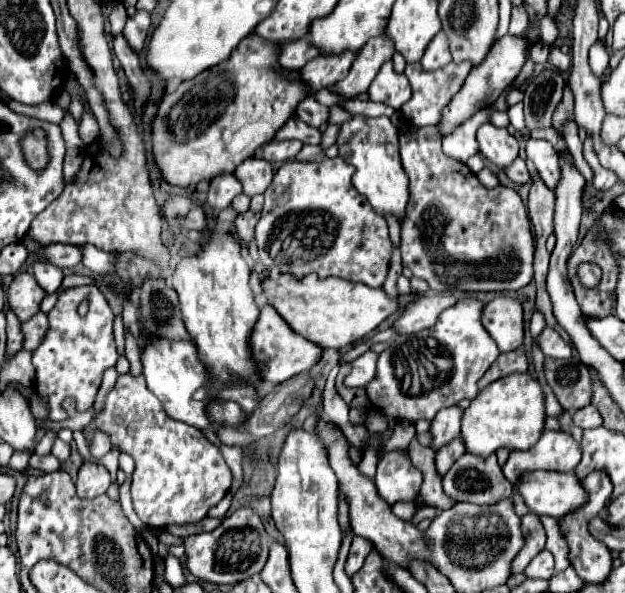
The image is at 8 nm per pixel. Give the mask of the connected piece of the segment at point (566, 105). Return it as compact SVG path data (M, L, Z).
M568 86L564 88L564 98L562 98L562 102L558 104L558 108L554 112L554 128L558 132L562 132L562 122L566 118L574 118L574 100L572 100L572 92L570 92Z

